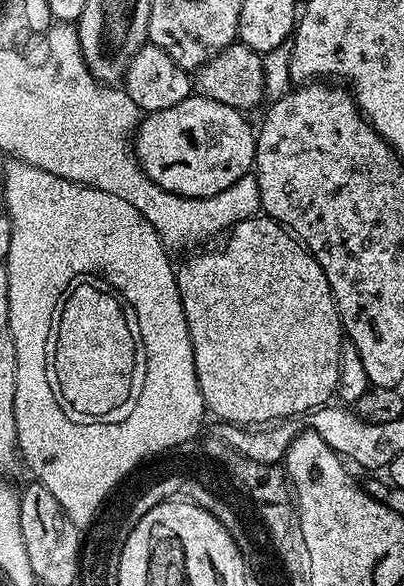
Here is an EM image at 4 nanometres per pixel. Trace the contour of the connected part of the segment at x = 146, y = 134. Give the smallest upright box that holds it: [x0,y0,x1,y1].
[134,93,256,198]

